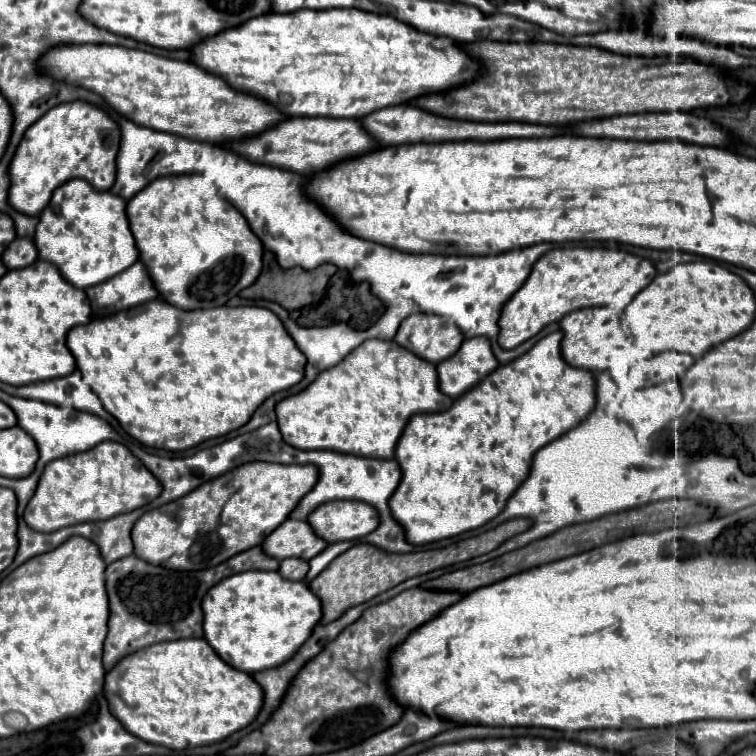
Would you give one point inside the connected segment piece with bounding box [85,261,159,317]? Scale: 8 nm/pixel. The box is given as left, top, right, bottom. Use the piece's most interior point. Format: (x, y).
(132, 287)

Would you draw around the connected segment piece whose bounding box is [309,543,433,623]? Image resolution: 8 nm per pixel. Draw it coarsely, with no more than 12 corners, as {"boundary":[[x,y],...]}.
{"boundary":[[367,543],[339,555],[309,589],[319,623],[431,571],[433,553]]}

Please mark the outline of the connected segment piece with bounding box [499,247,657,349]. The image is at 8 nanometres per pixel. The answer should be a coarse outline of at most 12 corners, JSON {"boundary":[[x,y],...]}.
{"boundary":[[605,247],[547,251],[503,305],[515,349],[583,307],[619,315],[657,275]]}

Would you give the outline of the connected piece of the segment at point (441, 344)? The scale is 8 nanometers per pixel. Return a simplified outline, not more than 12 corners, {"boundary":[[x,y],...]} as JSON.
{"boundary":[[415,313],[393,341],[421,359],[455,355],[463,333],[439,315]]}

